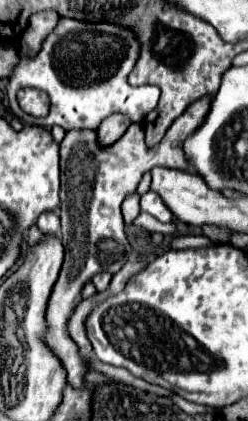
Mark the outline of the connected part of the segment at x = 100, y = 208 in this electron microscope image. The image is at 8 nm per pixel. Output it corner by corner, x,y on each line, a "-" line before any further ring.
201,97
199,101
195,101
195,105
189,105
183,111
183,117
175,121
167,137
163,137
163,141
155,145
155,149
147,149
145,129
139,123
133,123
125,131
125,135
111,147
99,147
97,133
89,129
67,131
65,139
61,141
61,241
65,247
65,261
47,307
47,343
63,361
67,381
73,387
85,385
83,375
87,373
87,367
83,365
83,357
79,355
77,345
67,333
67,319
79,303
83,285
91,281
93,275
103,271
117,273
133,255
121,215
123,197
127,193
133,193
143,173
157,165
175,169
189,167
183,149
179,149
179,141
183,145
189,133
193,133
203,123
205,115
209,113
209,105
211,97

